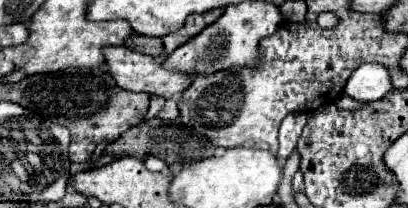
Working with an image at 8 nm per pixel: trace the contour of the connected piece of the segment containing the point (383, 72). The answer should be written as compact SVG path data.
M378 62L360 64L346 82L346 96L360 102L374 102L384 98L392 90L390 72Z

